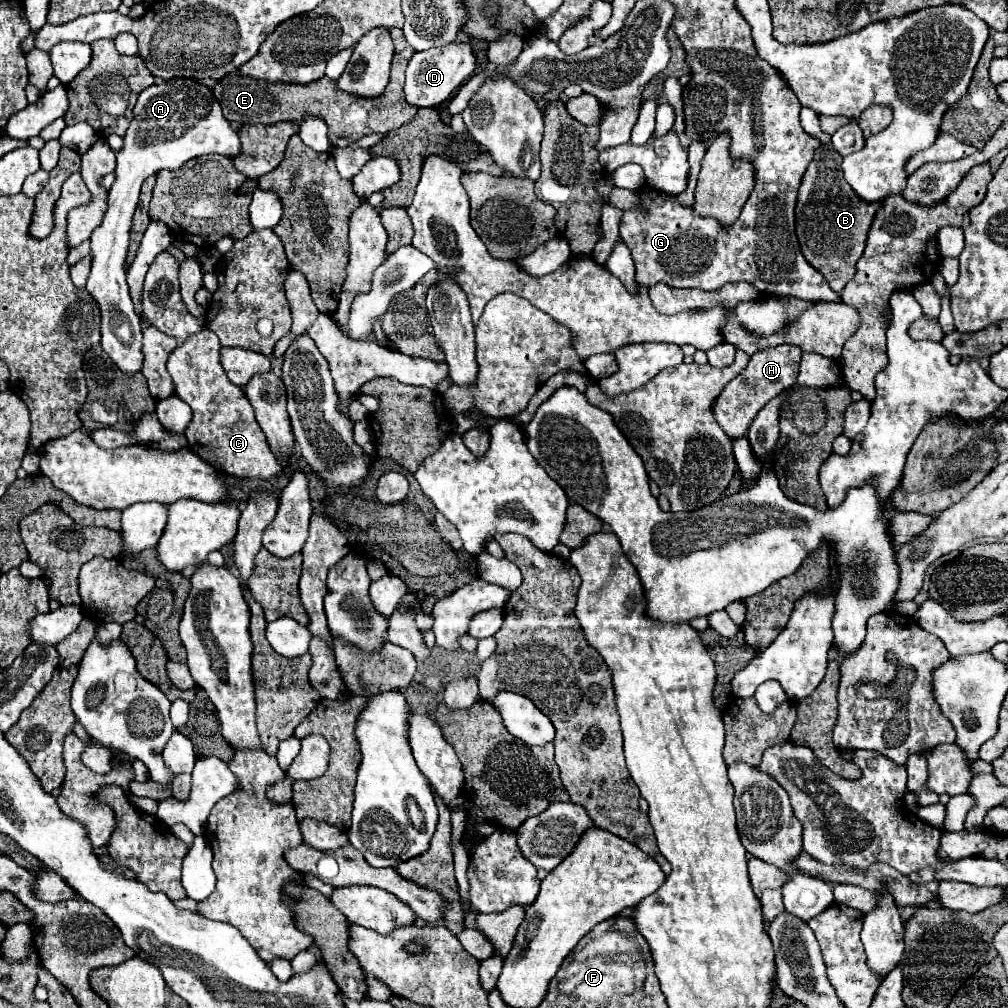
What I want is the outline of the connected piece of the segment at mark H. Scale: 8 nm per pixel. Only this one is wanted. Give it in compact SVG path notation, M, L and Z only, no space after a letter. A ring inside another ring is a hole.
M782 344L782 346L776 346L776 348L764 348L756 354L752 354L744 372L740 372L740 376L736 376L732 382L728 382L724 386L724 390L716 398L714 416L716 416L716 422L720 424L720 428L728 434L730 440L738 440L740 436L746 436L746 432L748 432L752 420L756 418L756 414L774 396L778 396L782 390L794 386L801 358L802 350L796 348L796 346Z

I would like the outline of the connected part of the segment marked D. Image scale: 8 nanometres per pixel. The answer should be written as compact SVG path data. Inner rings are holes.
M454 42L438 48L430 48L424 52L416 52L406 68L406 84L404 96L410 104L418 108L434 108L452 96L452 92L462 86L474 72L476 58L472 46L468 42Z

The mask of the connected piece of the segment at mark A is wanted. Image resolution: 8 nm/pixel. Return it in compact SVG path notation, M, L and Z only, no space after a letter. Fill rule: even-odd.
M196 78L166 80L142 90L134 106L134 118L128 126L128 132L124 134L124 146L116 152L116 180L108 190L108 208L104 220L90 236L92 270L86 282L86 290L100 304L100 346L126 374L134 374L142 366L140 318L134 310L126 284L126 252L140 186L148 176L160 170L176 170L186 160L204 154L240 154L238 134L222 116L222 108L216 104L212 90L200 84Z

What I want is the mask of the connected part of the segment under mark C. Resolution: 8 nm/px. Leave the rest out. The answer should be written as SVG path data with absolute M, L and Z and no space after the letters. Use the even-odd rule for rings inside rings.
M204 328L196 332L196 336L190 336L186 342L176 346L168 356L166 366L174 380L176 396L190 404L194 412L194 418L186 432L188 448L212 464L216 470L222 470L230 476L272 480L282 474L284 464L278 460L272 448L268 448L268 440L258 428L244 390L232 384L228 376L224 376L224 368L220 364L220 348L222 346L218 342L218 336L210 328Z

